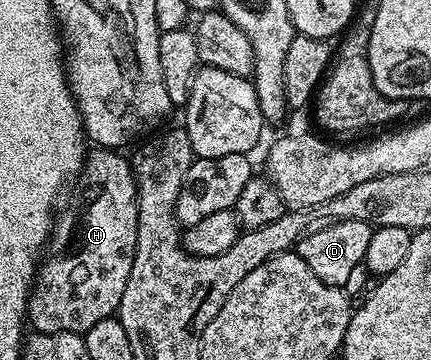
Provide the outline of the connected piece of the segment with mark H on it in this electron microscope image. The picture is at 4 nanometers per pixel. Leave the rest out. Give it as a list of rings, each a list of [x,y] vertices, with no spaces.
[[[91,150],[76,179],[78,192],[67,201],[63,211],[61,208],[57,212],[48,246],[36,267],[34,286],[30,289],[30,300],[26,306],[29,326],[34,327],[39,335],[72,333],[85,336],[96,321],[111,318],[118,310],[120,297],[124,297],[124,285],[128,285],[128,273],[132,273],[136,253],[138,186],[131,160],[120,154],[117,150]]]

